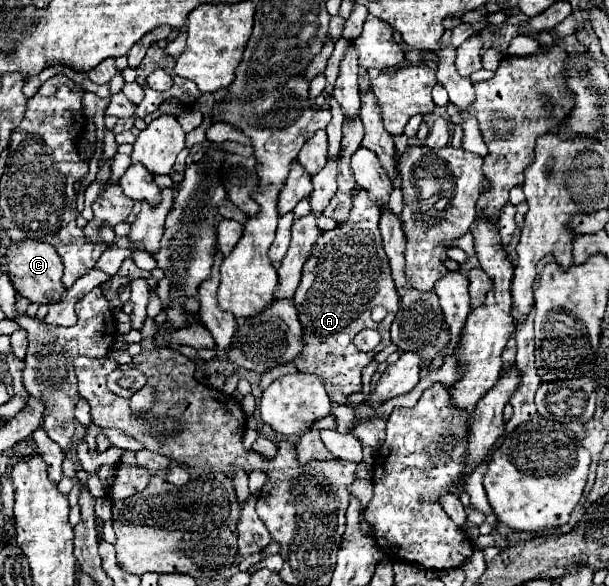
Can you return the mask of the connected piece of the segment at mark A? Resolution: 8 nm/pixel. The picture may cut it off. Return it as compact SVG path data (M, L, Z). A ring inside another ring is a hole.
M361 189L353 199L349 219L337 223L333 231L321 233L311 257L303 265L303 277L293 297L305 333L305 349L297 357L295 367L303 373L317 375L335 403L345 403L349 393L361 391L361 371L373 361L377 351L391 343L389 325L399 309L399 295L383 251L379 217L381 205ZM379 305L387 309L387 317L375 323L371 311ZM367 327L381 333L381 343L373 351L363 353L355 347L353 337Z

